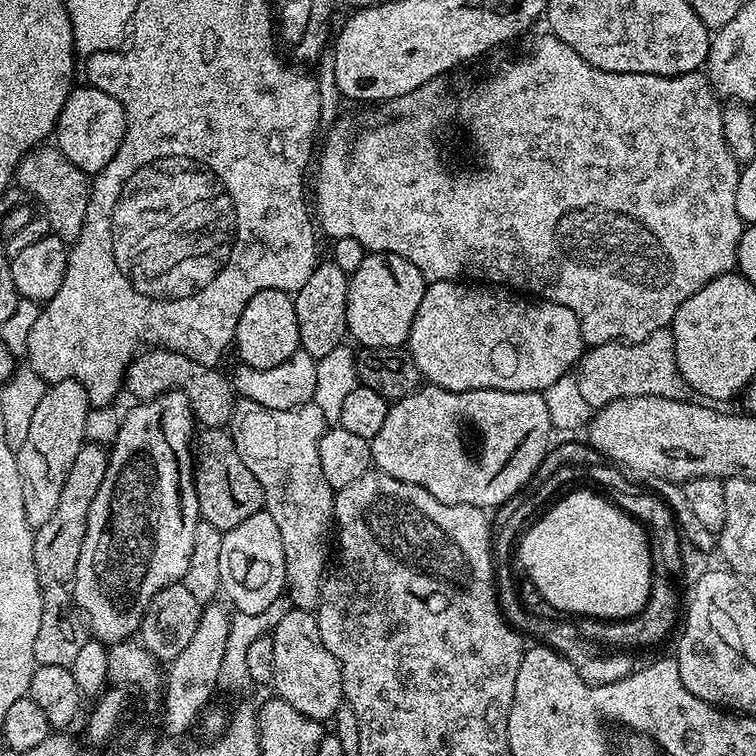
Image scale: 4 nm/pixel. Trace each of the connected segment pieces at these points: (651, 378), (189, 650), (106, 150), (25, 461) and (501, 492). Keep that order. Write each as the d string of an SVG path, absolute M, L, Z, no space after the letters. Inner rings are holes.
M668 328L654 330L650 338L631 342L617 342L614 344L594 344L580 357L579 364L574 369L580 393L594 410L605 408L610 402L622 398L638 398L639 396L657 396L670 400L687 400L690 396L688 383L682 378L676 361L674 338Z
M213 602L203 605L198 630L194 630L194 638L186 645L186 650L178 654L166 668L163 677L164 704L164 736L180 738L192 723L200 716L200 711L212 700L212 695L218 692L222 657L226 654L226 638L230 638L230 622L232 617L229 609L223 603Z
M73 87L69 92L56 123L54 144L66 158L70 158L70 162L74 162L74 166L78 166L78 170L95 174L118 154L118 146L122 146L126 131L126 118L124 105L119 100L97 88L83 87Z
M63 380L57 384L48 384L42 394L42 402L38 402L34 410L34 418L30 418L30 431L26 433L26 442L15 449L18 462L18 474L24 477L24 510L29 524L39 526L54 514L54 506L58 506L58 498L62 494L62 482L66 482L66 474L70 466L74 466L74 458L78 458L78 450L84 445L86 418L90 411L86 390L77 380Z
M421 386L406 397L395 401L389 407L386 414L386 422L382 422L382 430L374 434L372 439L372 463L379 471L390 474L390 478L398 478L402 482L410 482L438 498L438 502L447 504L461 504L462 506L474 506L485 510L493 510L499 504L504 504L524 483L531 481L539 464L549 452L548 439L552 429L550 422L550 410L546 410L546 402L543 395L538 392L507 392L506 390L466 390L455 392L435 386Z

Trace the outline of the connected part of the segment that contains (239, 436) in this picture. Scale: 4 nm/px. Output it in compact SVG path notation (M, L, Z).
M237 399L230 431L232 441L254 478L262 486L263 511L274 518L282 534L282 554L286 554L286 594L294 608L315 609L320 602L320 587L329 567L328 540L334 536L334 502L330 482L322 475L318 462L318 442L326 430L322 410L313 402L301 408L270 410L258 402Z

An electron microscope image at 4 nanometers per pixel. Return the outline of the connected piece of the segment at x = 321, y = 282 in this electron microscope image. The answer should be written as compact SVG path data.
M333 262L317 263L314 274L302 290L294 294L296 313L298 314L298 338L300 347L306 354L310 354L316 361L335 347L343 345L348 336L346 322L346 302L348 301L349 275L338 268Z

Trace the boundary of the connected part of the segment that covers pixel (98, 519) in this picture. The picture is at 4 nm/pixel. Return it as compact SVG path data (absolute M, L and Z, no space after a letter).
M164 392L152 400L136 402L129 407L126 418L122 422L122 430L118 430L116 439L110 445L108 452L108 469L106 478L102 478L102 486L98 486L98 494L94 494L94 502L90 502L90 514L86 518L86 538L82 542L82 554L78 554L78 566L75 576L70 580L72 599L86 621L86 628L104 643L111 646L124 641L131 641L139 633L140 623L146 614L146 606L162 590L171 584L179 584L186 574L186 566L190 566L190 550L194 550L194 530L200 523L198 510L198 494L196 493L196 478L194 475L194 417L192 407L184 392Z

